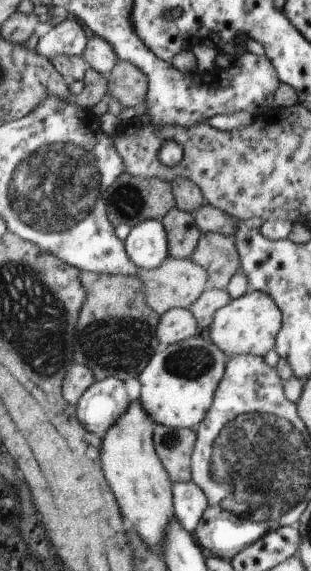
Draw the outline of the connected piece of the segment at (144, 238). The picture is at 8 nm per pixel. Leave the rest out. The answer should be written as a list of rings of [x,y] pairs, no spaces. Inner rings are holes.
[[[145,220],[133,226],[126,238],[128,258],[139,269],[155,269],[166,260],[166,235],[160,220]]]

